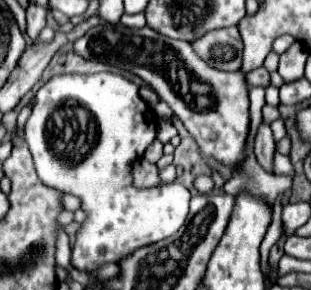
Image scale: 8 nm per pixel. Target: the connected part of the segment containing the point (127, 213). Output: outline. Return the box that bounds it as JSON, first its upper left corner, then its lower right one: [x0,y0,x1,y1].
[24,73,190,273]

